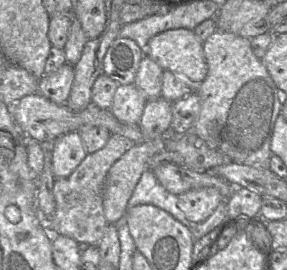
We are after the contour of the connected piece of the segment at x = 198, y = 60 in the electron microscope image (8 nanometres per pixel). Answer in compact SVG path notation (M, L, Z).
M166 30L149 40L144 55L163 70L171 71L193 86L198 86L208 72L203 43L193 30Z

